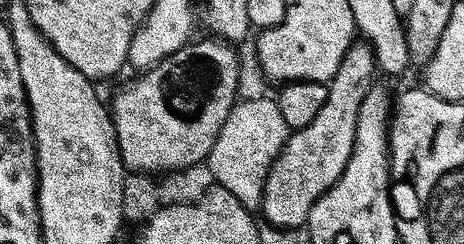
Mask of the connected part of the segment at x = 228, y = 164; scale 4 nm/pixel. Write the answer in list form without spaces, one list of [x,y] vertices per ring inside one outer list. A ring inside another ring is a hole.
[[[239,100],[206,161],[207,166],[210,165],[213,182],[232,193],[248,211],[254,213],[261,210],[265,181],[268,180],[269,171],[284,145],[288,143],[290,135],[286,119],[282,117],[279,100]],[[275,135],[278,135],[278,141]]]

